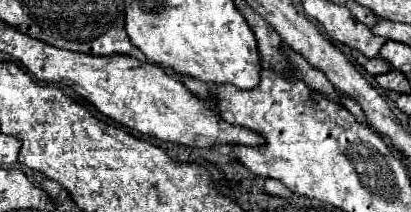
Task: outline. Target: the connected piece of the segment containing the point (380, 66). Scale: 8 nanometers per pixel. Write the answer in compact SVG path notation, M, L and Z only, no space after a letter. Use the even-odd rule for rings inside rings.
M360 54L360 56L356 58L356 62L358 62L368 74L372 74L372 76L386 74L386 72L390 70L390 64L388 64L386 60L382 60L382 58L366 58L364 54Z

